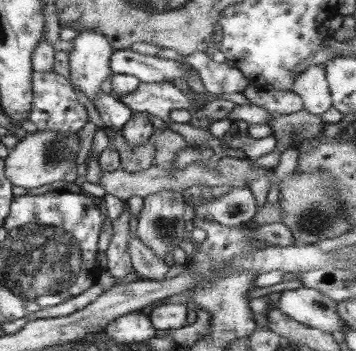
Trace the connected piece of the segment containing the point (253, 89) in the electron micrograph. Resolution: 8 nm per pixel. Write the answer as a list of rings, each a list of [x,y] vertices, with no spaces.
[[[249,86],[242,90],[247,100],[255,106],[261,106],[268,112],[276,112],[277,114],[291,114],[304,108],[304,102],[295,92],[265,89],[258,86]]]

